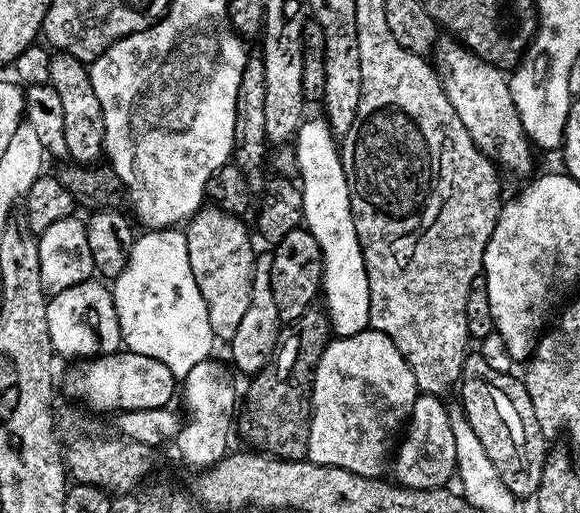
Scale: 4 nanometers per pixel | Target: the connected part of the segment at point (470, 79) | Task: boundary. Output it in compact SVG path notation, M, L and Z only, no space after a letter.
M441 41L438 46L438 75L450 104L454 106L454 112L458 112L458 120L462 120L466 132L470 132L474 144L487 158L495 160L501 167L504 165L514 174L531 175L534 147L522 128L518 108L514 108L509 75L472 54L466 46L448 41L450 42Z

